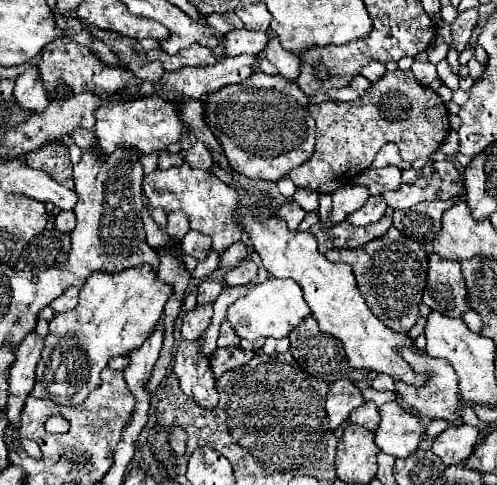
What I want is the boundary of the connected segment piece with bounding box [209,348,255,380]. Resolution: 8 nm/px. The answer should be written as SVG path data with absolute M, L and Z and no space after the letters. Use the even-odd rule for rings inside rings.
M217 348L209 358L209 366L215 374L215 380L219 380L225 372L243 366L253 356L253 352L243 352L241 348Z

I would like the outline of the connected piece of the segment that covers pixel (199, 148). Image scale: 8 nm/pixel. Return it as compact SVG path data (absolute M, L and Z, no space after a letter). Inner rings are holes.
M195 142L189 150L187 150L187 162L191 168L199 168L199 170L209 170L213 166L211 160L211 152L205 148L203 142Z

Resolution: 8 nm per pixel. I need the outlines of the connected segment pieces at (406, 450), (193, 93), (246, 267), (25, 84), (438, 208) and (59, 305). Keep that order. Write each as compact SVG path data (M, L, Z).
M387 402L379 408L381 422L375 430L375 444L381 452L391 454L395 458L405 458L417 450L423 424L417 416L405 412L397 402Z
M255 56L221 58L217 64L207 68L181 68L179 72L165 72L161 78L163 88L177 90L179 94L201 100L205 92L217 92L225 84L239 84L255 72Z
M245 260L241 262L237 268L229 270L225 274L225 284L227 286L241 286L241 284L249 284L253 278L257 276L257 266L253 260Z
M27 68L17 76L17 84L13 90L17 106L31 114L41 114L49 106L49 96L41 88L41 80L37 80L37 68Z
M437 200L437 202L421 202L409 210L395 210L393 226L403 232L405 236L421 242L431 244L433 236L441 228L441 216L449 210L457 200Z
M69 288L57 300L53 300L49 306L55 312L65 312L65 310L71 310L77 304L77 300L79 300L79 288Z

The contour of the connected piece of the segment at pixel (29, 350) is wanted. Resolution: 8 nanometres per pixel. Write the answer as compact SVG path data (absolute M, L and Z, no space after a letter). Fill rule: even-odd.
M31 332L25 336L21 342L21 348L15 352L15 360L9 368L9 400L7 400L7 418L11 428L19 426L19 414L25 406L27 396L33 390L35 384L35 366L41 358L41 348L43 348L43 338Z

